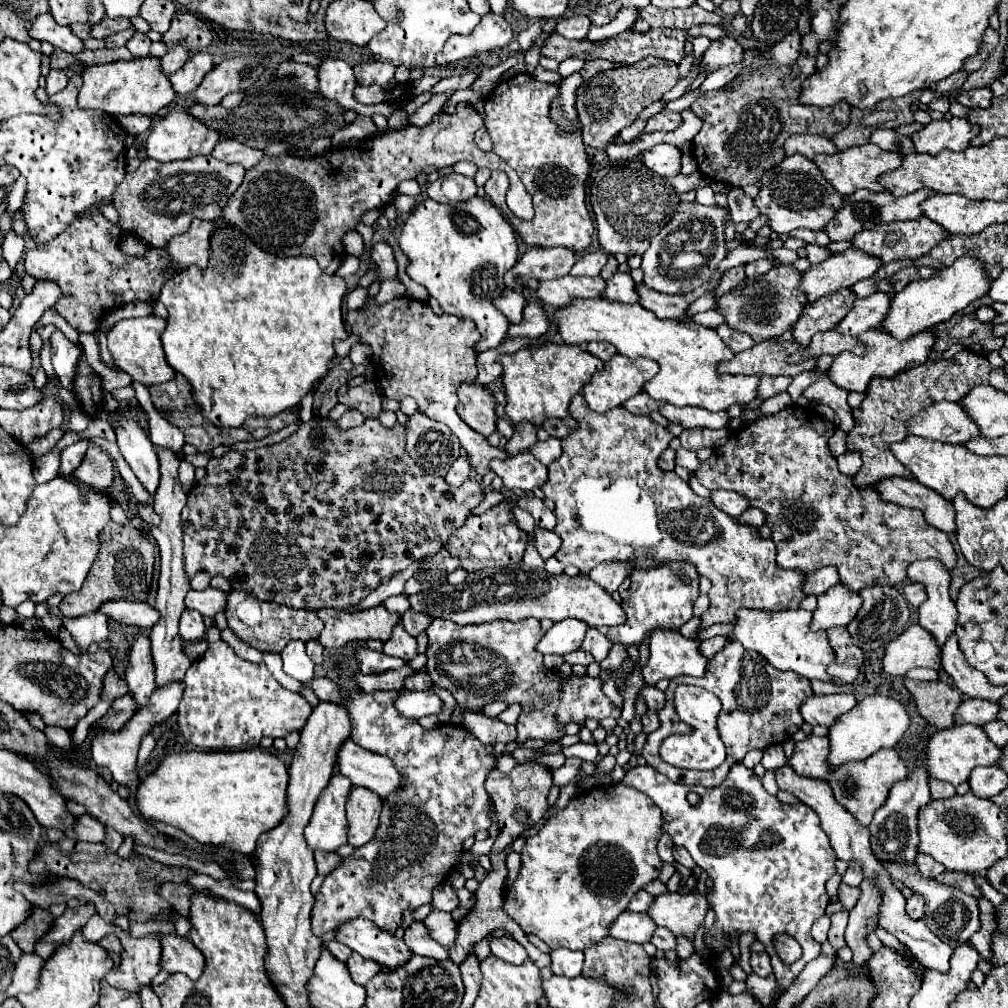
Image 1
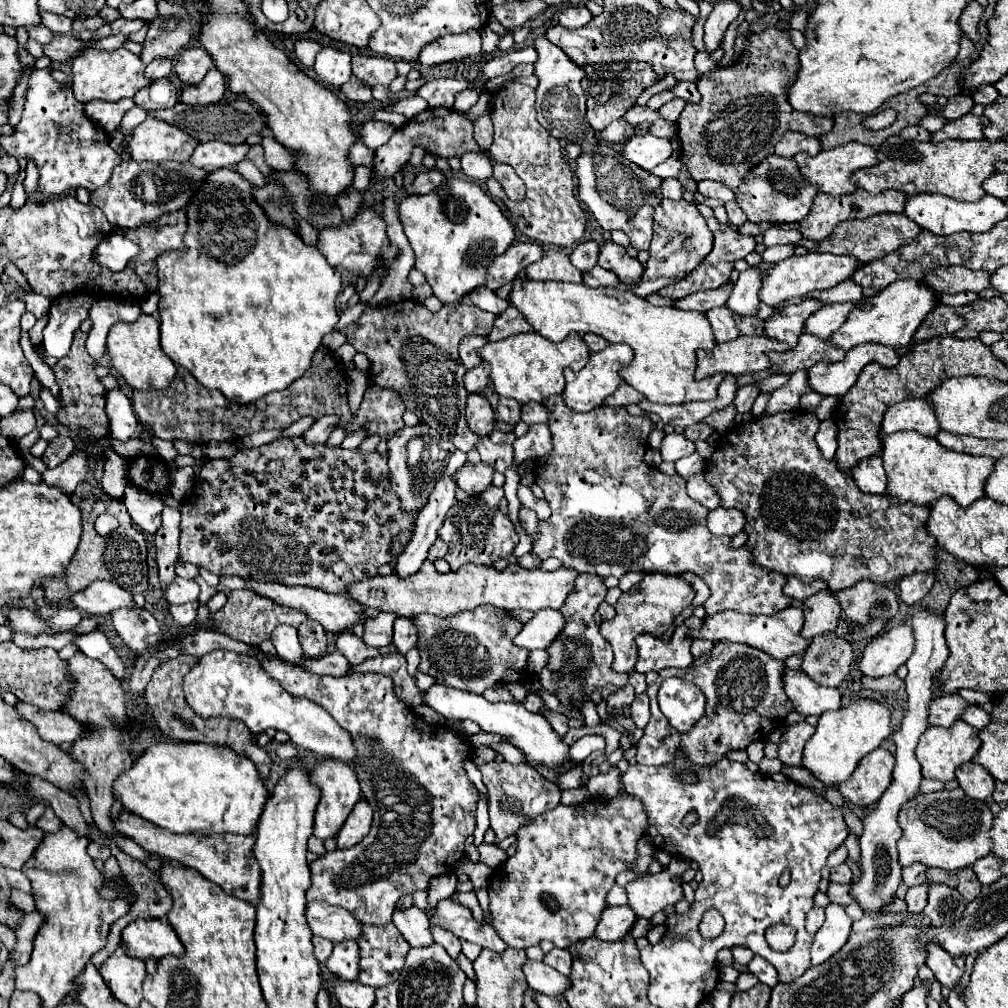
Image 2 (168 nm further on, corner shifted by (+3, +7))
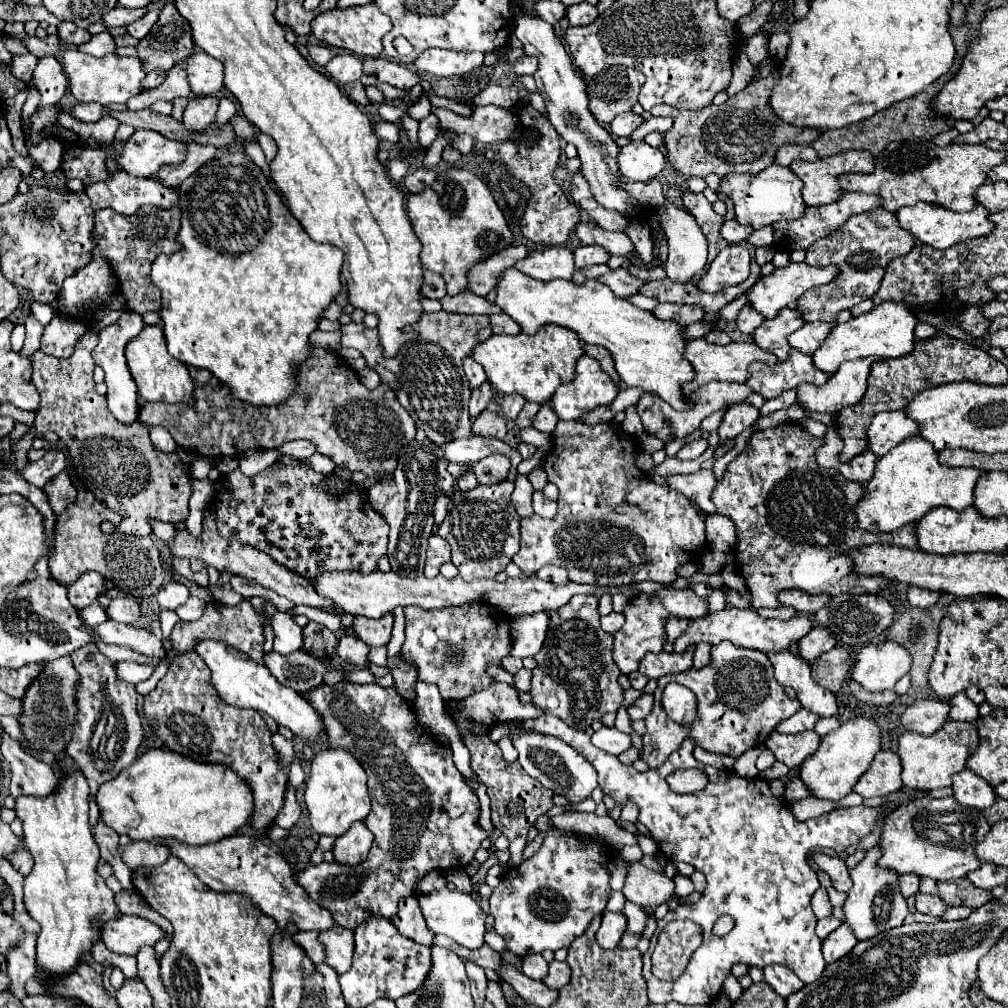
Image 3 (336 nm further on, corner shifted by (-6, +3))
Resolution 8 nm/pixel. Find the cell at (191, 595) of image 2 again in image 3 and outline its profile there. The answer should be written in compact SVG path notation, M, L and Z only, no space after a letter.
M168 582L158 590L156 602L162 610L176 610L180 604L184 604L184 600L188 600L188 596L190 596L190 590L184 584Z

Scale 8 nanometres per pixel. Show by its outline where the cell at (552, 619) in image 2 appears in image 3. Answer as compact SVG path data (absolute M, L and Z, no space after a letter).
M546 612L514 616L510 620L510 638L512 638L510 656L526 658L540 652L546 630L548 630Z

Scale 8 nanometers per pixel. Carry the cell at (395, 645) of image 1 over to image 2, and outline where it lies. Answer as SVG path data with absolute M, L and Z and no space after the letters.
M381 612L377 618L367 620L363 642L367 646L375 646L375 648L389 646L391 640L393 640L393 622L395 622L395 618L397 616L391 614L391 612Z

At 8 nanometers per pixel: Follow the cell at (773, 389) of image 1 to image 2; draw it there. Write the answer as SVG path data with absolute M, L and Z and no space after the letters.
M749 384L749 386L743 386L739 392L737 392L737 396L735 396L735 400L733 400L733 404L737 406L737 412L741 412L741 414L745 414L745 412L749 412L749 408L753 406L753 402L755 402L755 398L761 394L761 390L759 390L759 386L755 386L755 384Z

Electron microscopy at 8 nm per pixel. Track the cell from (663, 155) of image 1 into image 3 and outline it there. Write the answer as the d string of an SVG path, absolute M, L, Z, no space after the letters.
M644 140L622 146L618 154L620 174L628 180L650 180L662 172L664 164L664 154Z

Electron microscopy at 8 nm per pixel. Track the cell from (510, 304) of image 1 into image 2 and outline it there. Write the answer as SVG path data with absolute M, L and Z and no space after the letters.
M487 286L475 288L475 290L469 294L469 298L471 298L471 302L473 302L475 306L479 306L479 308L483 308L483 310L487 310L487 312L493 312L493 314L503 314L503 312L507 310L507 306L509 306L509 300L499 298L499 296L497 296L493 290L489 290Z

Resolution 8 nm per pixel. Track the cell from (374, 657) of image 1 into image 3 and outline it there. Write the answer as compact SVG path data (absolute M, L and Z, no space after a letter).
M346 634L346 636L340 638L340 642L336 646L336 654L342 660L356 664L356 666L364 666L368 662L368 646L352 634Z

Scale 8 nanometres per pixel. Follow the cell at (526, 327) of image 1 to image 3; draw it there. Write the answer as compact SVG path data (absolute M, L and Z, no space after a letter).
M496 314L496 316L490 316L490 326L494 330L494 334L518 334L522 332L520 326L516 322L512 322L508 316L504 314Z

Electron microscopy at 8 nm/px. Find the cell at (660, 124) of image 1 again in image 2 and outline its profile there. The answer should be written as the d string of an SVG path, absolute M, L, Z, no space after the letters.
M633 106L625 118L631 122L631 124L641 124L641 122L655 122L659 118L659 110L651 110L649 106Z

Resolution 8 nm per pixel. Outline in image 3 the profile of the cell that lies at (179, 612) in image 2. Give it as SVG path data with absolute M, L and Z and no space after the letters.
M190 596L180 608L176 608L176 614L180 616L180 620L192 622L192 620L198 620L204 614L204 606L206 606L204 600L200 600L196 596Z

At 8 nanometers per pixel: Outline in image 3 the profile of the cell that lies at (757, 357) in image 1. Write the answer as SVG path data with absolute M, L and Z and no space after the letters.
M704 338L698 340L690 340L684 346L684 358L692 364L694 368L694 380L682 384L684 386L684 394L692 394L696 388L700 388L702 384L708 384L712 380L720 380L720 382L744 382L744 376L748 376L748 368L754 362L772 366L776 362L776 356L764 352L762 348L758 348L754 342L730 342L728 346L716 346L706 342Z

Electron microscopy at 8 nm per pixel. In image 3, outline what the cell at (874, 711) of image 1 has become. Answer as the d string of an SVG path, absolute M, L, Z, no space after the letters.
M862 716L852 718L820 740L820 748L800 764L798 776L814 798L838 802L852 792L852 786L868 770L878 750L880 750L880 726L870 718Z

